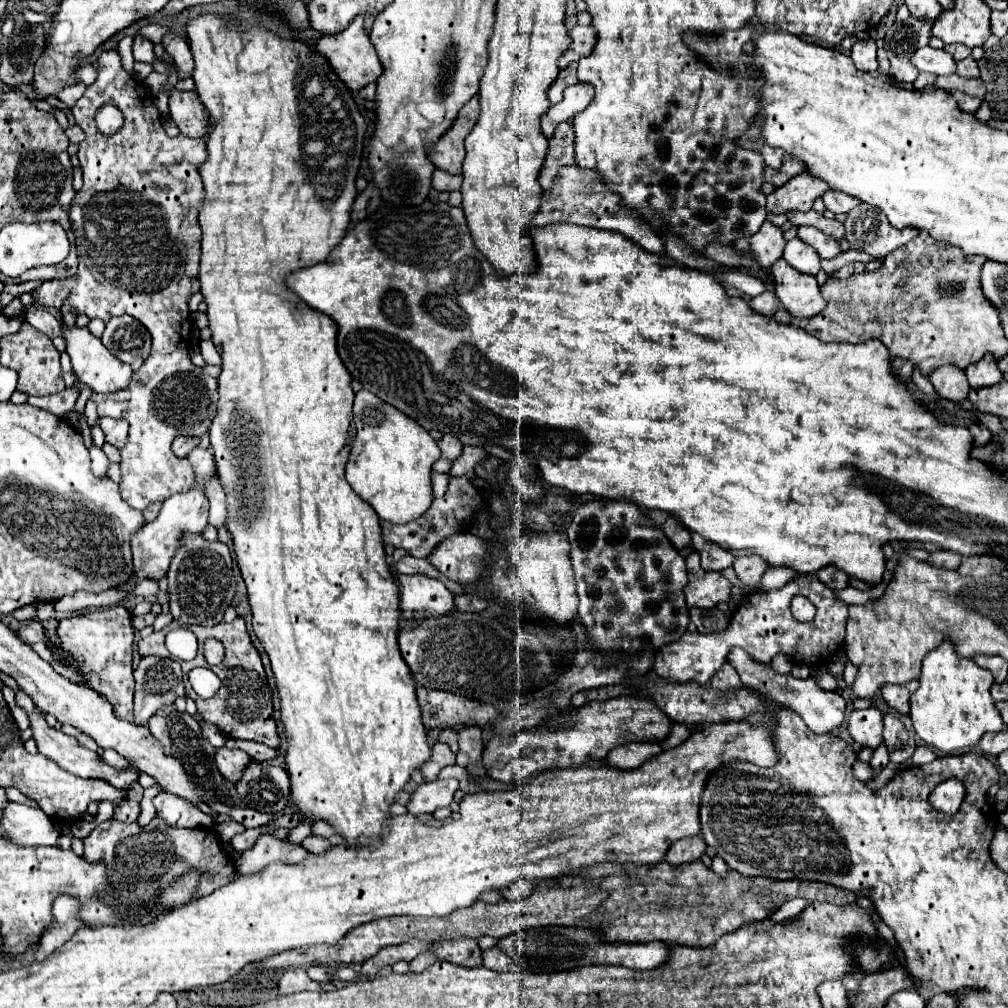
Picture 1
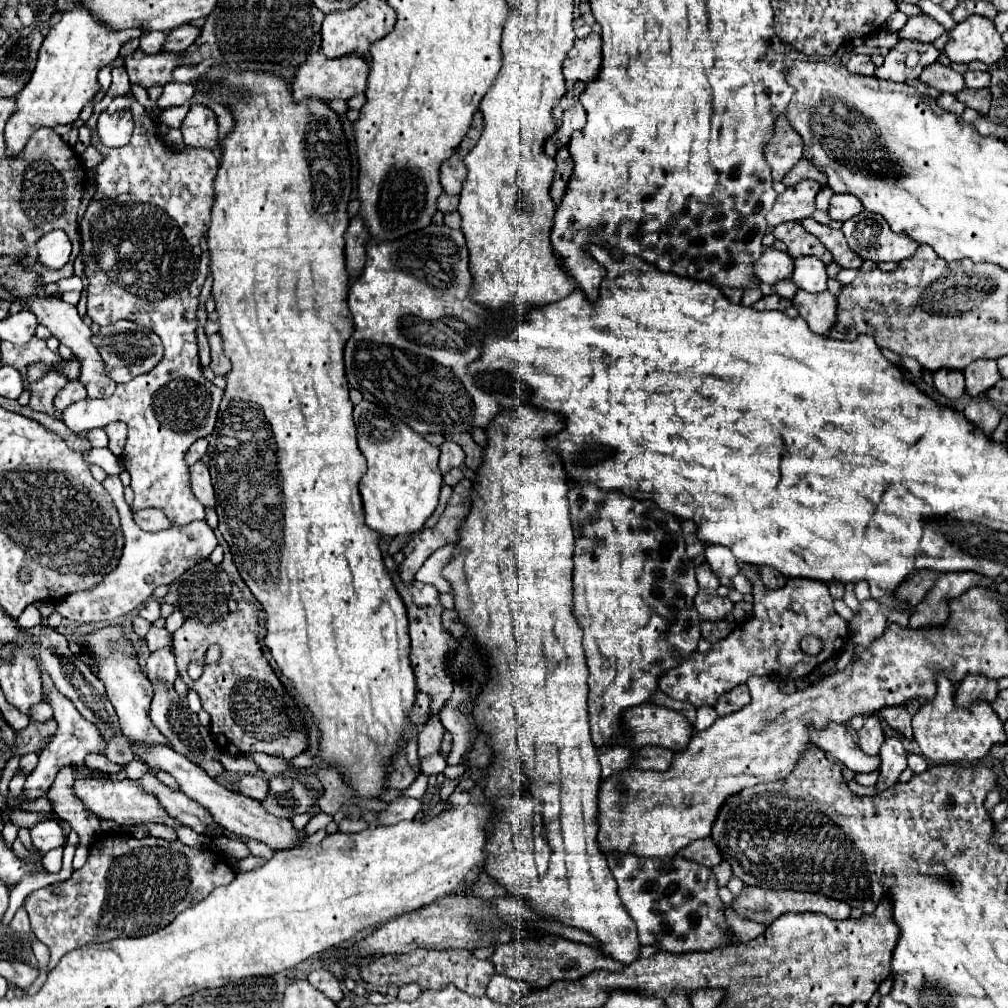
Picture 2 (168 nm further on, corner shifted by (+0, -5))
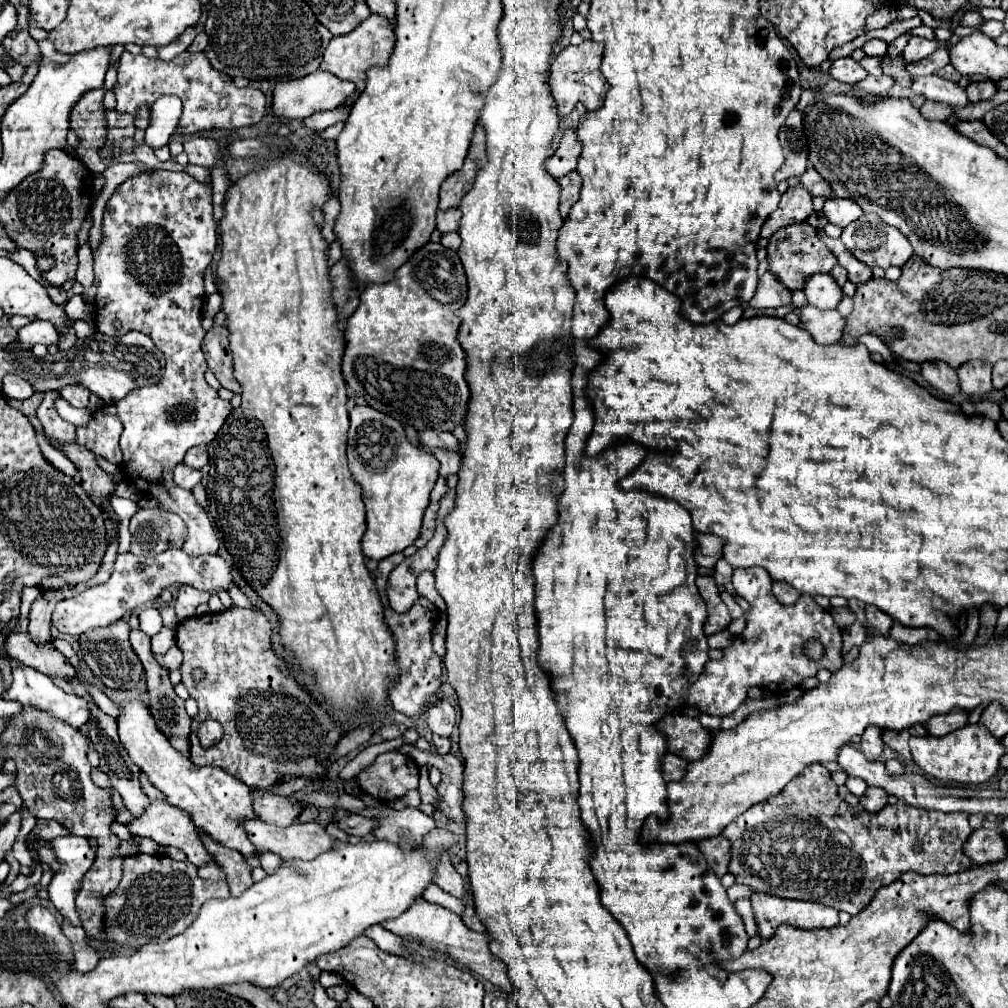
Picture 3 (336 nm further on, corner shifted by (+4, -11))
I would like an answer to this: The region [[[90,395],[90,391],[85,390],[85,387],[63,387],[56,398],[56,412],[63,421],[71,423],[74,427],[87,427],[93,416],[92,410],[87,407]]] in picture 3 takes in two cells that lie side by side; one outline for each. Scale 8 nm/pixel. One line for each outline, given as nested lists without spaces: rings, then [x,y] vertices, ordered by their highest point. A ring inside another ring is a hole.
[[[67,386],[59,391],[59,396],[63,397],[69,405],[76,409],[82,409],[88,405],[90,391],[85,390],[85,387]]]
[[[61,396],[56,398],[55,408],[63,421],[71,423],[74,427],[87,427],[92,420],[93,412],[90,408],[86,406],[82,409],[76,409]]]

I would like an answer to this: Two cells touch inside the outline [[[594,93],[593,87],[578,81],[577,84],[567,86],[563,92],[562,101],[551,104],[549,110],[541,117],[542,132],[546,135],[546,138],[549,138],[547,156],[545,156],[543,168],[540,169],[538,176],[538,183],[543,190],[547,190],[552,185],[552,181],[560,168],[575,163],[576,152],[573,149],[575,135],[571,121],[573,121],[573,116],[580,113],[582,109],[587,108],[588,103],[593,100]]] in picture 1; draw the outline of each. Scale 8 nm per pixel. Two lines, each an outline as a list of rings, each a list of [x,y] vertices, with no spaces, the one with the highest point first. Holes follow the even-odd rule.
[[[580,81],[567,86],[563,92],[562,101],[551,104],[549,110],[541,117],[542,132],[546,138],[552,138],[558,124],[573,121],[573,116],[587,108],[588,103],[593,100],[594,93],[593,87]]]
[[[571,121],[558,124],[554,135],[549,139],[547,156],[538,176],[538,183],[543,190],[552,185],[560,168],[575,163],[576,152],[573,149],[573,141],[575,135]]]

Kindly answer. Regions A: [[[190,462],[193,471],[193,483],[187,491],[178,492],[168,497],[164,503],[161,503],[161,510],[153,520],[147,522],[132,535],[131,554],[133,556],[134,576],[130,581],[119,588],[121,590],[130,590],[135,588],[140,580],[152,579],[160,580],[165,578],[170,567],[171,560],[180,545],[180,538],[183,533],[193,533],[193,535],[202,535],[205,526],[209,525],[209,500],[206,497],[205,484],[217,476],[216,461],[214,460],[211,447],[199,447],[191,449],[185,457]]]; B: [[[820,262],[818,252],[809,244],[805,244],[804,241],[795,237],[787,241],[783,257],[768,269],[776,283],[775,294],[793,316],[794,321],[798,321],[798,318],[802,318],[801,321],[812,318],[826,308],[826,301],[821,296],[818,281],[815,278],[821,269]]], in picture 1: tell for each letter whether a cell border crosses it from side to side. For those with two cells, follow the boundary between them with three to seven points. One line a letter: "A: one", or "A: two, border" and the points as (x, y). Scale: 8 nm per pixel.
A: one
B: two, border (783, 256), (783, 259), (795, 269), (814, 277)

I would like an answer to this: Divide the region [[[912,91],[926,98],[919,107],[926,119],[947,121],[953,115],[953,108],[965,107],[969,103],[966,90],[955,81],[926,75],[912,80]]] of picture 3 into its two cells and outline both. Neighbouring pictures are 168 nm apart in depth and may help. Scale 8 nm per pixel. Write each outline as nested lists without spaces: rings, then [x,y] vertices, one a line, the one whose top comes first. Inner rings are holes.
[[[926,75],[912,80],[912,91],[923,95],[926,100],[945,103],[951,108],[965,107],[969,103],[966,90],[955,81],[938,77],[938,75]]]
[[[926,100],[919,110],[924,118],[931,120],[947,121],[953,115],[953,108],[937,101]]]

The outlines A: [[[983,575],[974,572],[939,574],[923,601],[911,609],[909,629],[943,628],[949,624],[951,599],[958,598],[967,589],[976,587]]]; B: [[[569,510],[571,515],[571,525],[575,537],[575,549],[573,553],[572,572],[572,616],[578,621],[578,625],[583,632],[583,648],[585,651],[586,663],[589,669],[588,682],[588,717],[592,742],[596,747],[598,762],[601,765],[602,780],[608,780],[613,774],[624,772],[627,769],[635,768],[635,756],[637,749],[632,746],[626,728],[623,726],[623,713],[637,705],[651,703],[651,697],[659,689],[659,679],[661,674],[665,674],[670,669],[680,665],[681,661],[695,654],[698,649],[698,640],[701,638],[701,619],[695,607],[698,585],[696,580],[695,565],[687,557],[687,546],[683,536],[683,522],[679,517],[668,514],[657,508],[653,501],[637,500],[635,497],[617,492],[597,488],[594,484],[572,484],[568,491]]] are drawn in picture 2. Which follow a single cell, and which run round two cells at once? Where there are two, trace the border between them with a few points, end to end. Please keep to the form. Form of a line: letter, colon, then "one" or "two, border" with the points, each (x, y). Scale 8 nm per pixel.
A: one
B: one

